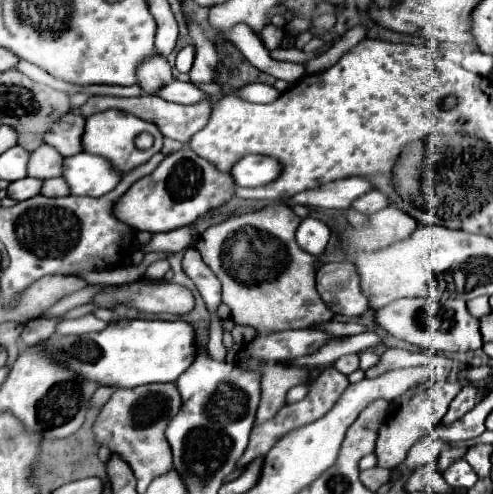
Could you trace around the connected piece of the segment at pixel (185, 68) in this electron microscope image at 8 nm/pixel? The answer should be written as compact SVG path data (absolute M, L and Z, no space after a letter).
M187 45L185 49L181 49L179 51L179 55L177 55L177 69L181 71L181 73L189 73L189 69L191 69L191 65L193 65L193 59L195 59L195 47L193 45Z

